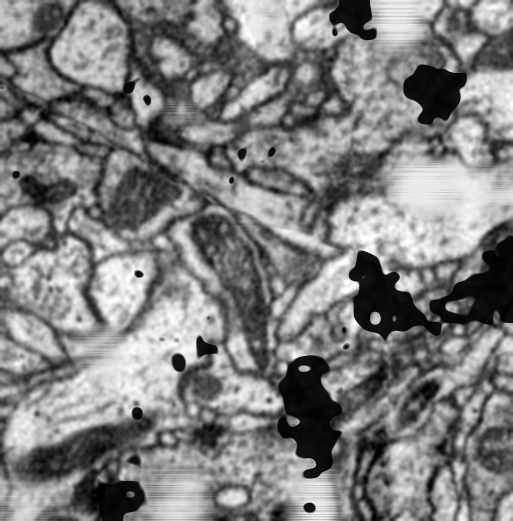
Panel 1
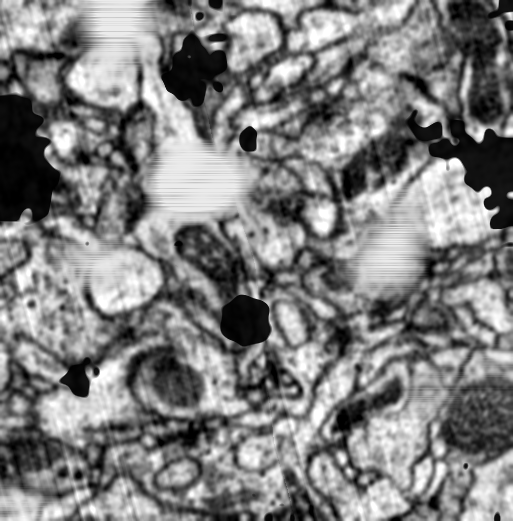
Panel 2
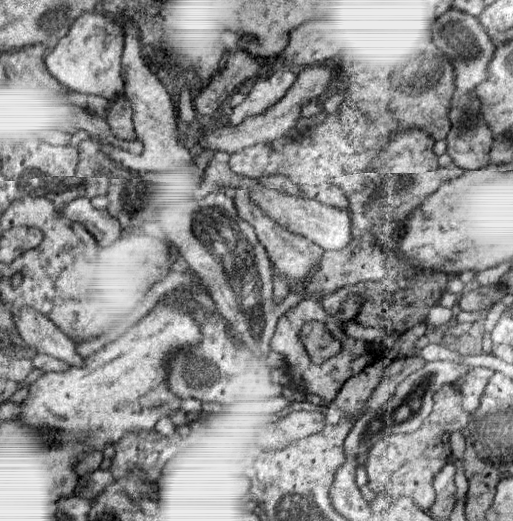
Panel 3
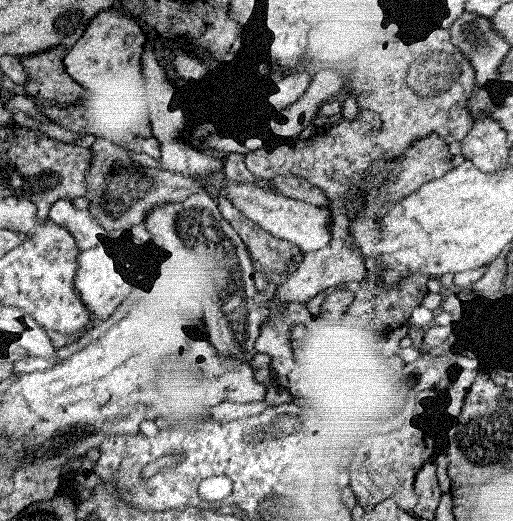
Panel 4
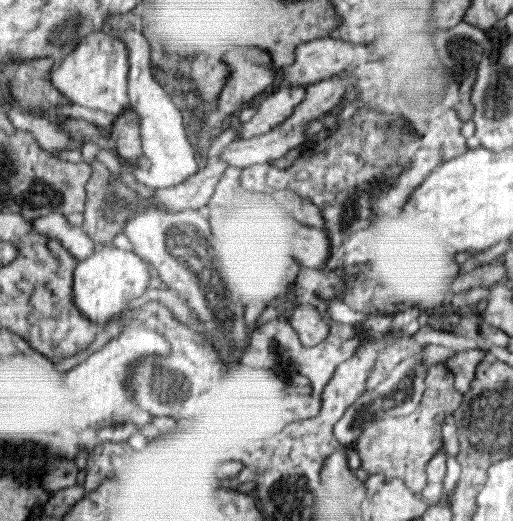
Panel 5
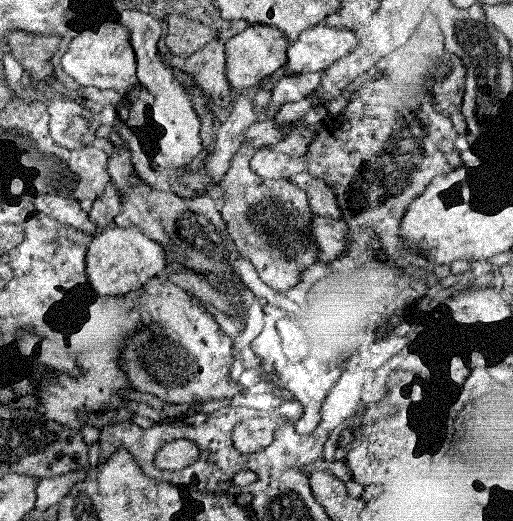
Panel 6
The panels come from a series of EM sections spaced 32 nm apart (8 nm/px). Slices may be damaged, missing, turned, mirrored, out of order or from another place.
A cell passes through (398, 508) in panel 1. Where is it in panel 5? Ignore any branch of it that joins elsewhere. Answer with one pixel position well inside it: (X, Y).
(402, 447)

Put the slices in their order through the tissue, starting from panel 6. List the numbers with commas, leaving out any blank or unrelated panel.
6, 2, 5, 3, 4, 1

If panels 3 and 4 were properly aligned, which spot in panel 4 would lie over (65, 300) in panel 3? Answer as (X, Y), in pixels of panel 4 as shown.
(48, 300)

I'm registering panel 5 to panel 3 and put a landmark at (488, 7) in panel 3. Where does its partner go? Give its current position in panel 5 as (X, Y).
(496, 23)

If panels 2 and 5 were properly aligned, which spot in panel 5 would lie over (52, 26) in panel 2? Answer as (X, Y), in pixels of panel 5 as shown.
(40, 25)

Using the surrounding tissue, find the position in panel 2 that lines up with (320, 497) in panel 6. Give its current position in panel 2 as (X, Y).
(317, 480)

